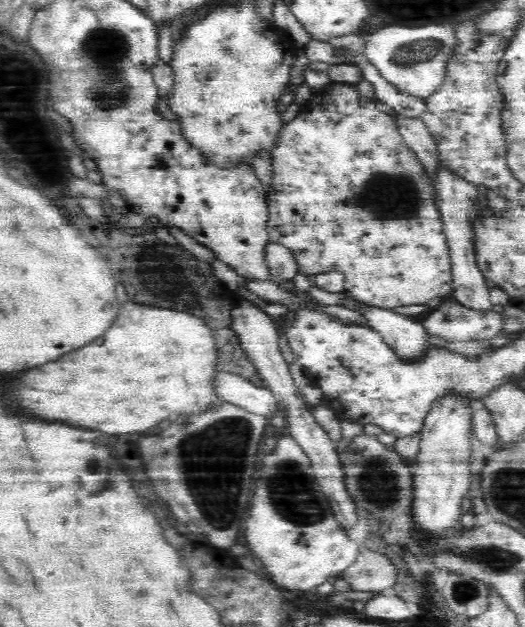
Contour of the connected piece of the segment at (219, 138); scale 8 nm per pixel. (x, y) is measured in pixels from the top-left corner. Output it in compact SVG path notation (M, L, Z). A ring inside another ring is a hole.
M242 2L239 7L235 7L234 4L215 7L212 14L199 22L194 22L186 32L186 36L176 40L175 43L175 60L171 67L174 69L174 77L176 77L176 90L174 90L174 94L170 96L170 99L167 100L168 104L170 104L170 110L180 116L180 123L185 127L186 139L192 141L198 149L204 151L204 154L209 154L214 161L218 162L218 165L222 165L222 162L236 162L240 157L249 158L252 153L255 153L262 147L268 147L271 150L276 132L282 126L282 121L279 119L279 111L274 106L276 106L276 101L280 95L285 92L286 81L290 69L294 65L294 47L290 42L280 40L276 34L272 33L272 29L264 27L256 19L254 4L256 2L252 2L252 4Z

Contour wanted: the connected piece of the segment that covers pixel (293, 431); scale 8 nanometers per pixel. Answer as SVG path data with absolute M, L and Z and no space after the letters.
M238 291L233 292L230 307L230 322L228 326L236 334L240 344L240 350L244 352L246 358L252 362L259 376L264 382L264 388L273 392L281 403L281 411L285 416L285 422L288 422L288 434L295 440L310 459L313 468L314 477L320 491L326 496L326 501L331 506L334 516L338 522L342 522L344 529L349 529L358 520L354 502L350 501L344 487L342 467L338 462L337 449L335 443L328 437L328 434L320 427L320 424L314 418L310 403L308 403L298 386L290 375L289 364L286 363L282 352L280 351L280 342L278 341L277 325L273 317L265 313L262 307L252 304L246 298L240 297Z

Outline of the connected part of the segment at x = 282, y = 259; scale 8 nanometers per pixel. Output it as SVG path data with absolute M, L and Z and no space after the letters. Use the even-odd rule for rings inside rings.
M269 240L263 253L268 275L279 282L292 284L293 278L299 274L299 264L291 250Z

